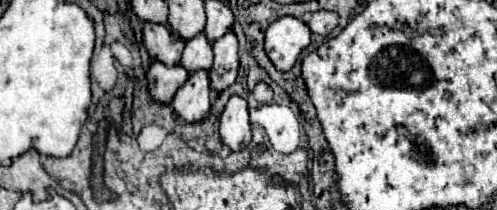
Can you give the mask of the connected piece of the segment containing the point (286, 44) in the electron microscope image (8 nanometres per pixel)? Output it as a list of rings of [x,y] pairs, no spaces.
[[[283,16],[275,20],[265,32],[265,52],[277,70],[291,70],[301,50],[311,44],[311,30],[309,26],[295,18]]]

